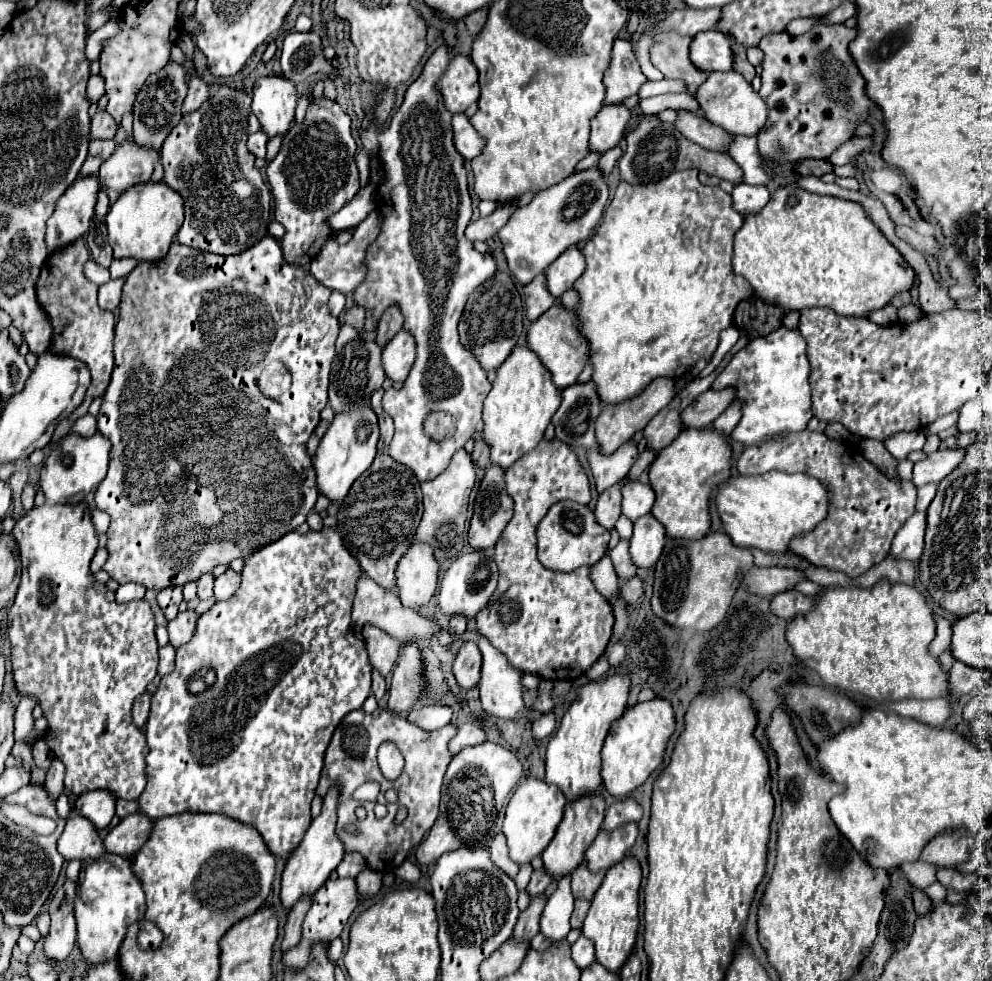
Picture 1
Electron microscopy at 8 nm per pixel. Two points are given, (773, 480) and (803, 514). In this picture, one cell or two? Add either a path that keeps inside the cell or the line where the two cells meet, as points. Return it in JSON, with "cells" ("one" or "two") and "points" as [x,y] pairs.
{"cells":"one","points":[[784,499]]}

